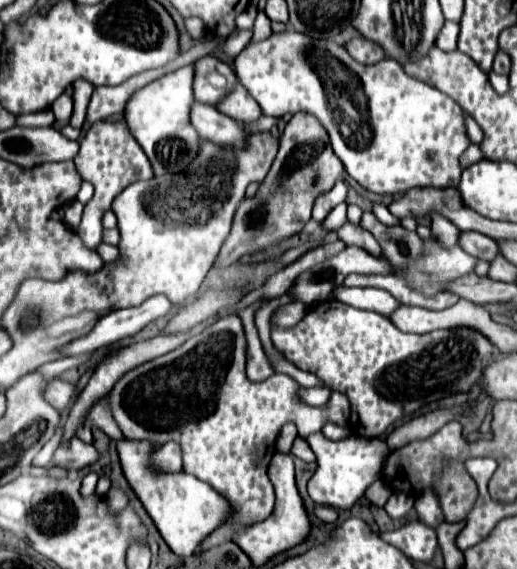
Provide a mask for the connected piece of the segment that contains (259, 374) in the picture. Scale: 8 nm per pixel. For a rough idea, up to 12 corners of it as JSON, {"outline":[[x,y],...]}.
{"outline":[[259,302],[237,312],[247,330],[247,376],[263,381],[274,373],[253,322]]}

